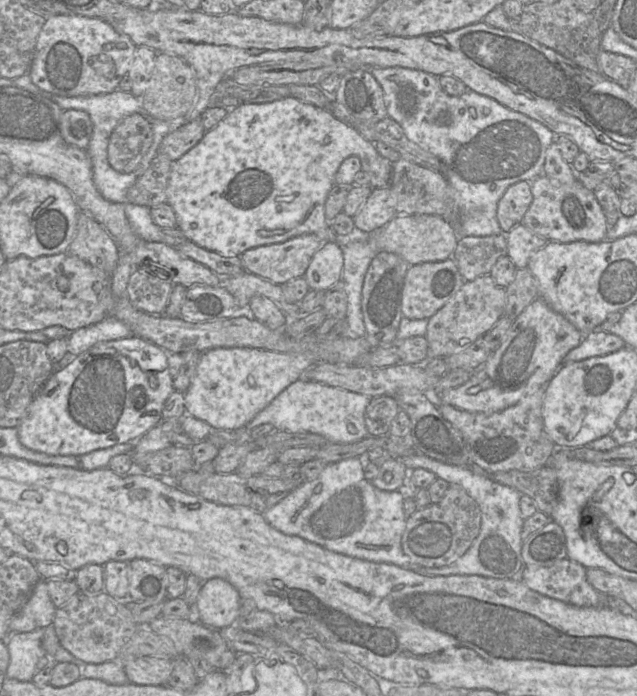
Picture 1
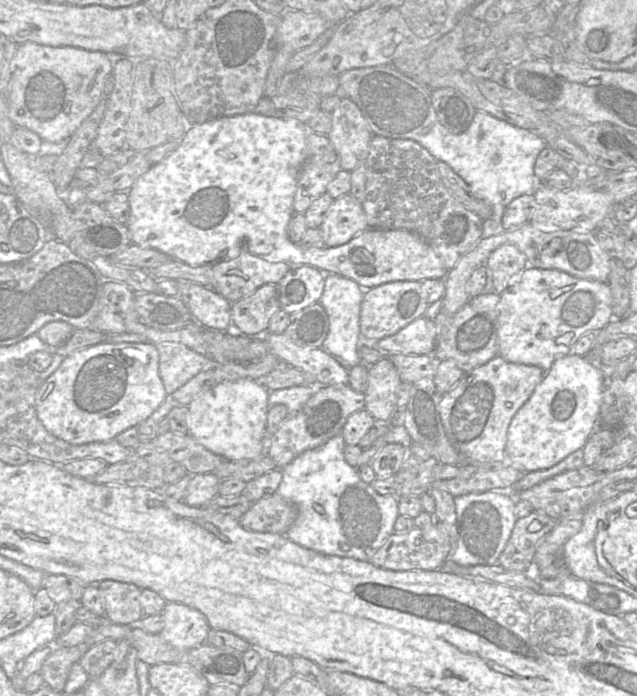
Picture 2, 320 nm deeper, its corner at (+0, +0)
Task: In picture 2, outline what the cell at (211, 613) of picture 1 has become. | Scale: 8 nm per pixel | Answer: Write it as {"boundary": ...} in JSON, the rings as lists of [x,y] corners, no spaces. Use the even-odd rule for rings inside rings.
{"boundary":[[[167,602],[162,612],[160,636],[179,650],[195,648],[206,642],[210,626],[206,616],[197,609],[178,602]]]}

